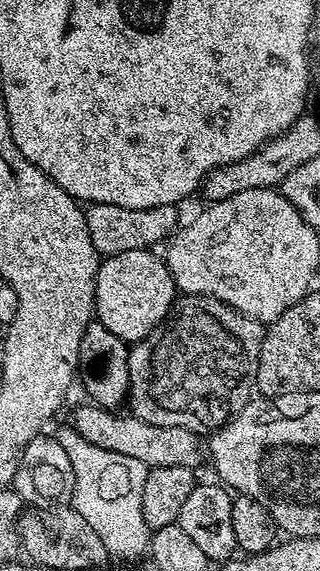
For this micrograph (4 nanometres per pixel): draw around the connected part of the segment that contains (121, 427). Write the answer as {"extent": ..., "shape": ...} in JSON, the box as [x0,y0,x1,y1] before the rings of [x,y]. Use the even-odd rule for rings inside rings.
{"extent":[76,402,202,470],"shape":[[[84,402],[84,405],[76,412],[76,430],[80,434],[79,439],[87,444],[93,444],[95,448],[105,448],[108,452],[117,452],[126,458],[138,458],[138,462],[142,462],[149,469],[158,467],[186,467],[192,470],[196,468],[196,459],[200,456],[200,448],[202,452],[202,440],[197,433],[190,430],[182,430],[181,428],[163,428],[162,426],[139,420],[133,414],[126,414],[126,416],[116,415],[120,414]]]}

